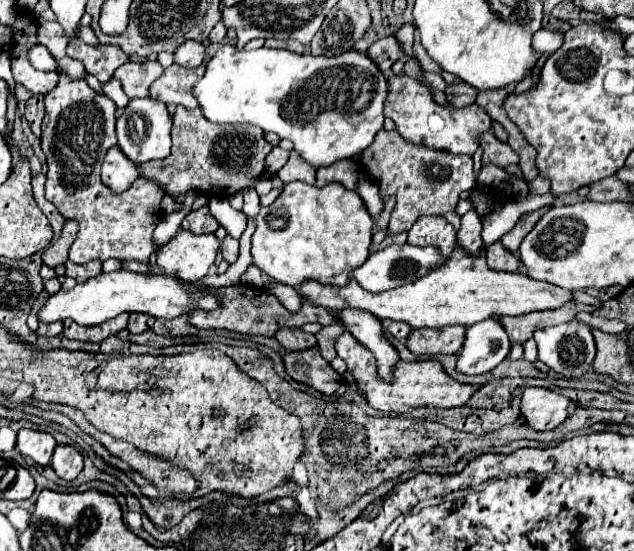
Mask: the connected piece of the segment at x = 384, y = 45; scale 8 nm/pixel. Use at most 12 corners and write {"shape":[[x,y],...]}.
{"shape":[[396,36],[378,40],[366,54],[390,72],[406,52]]}

